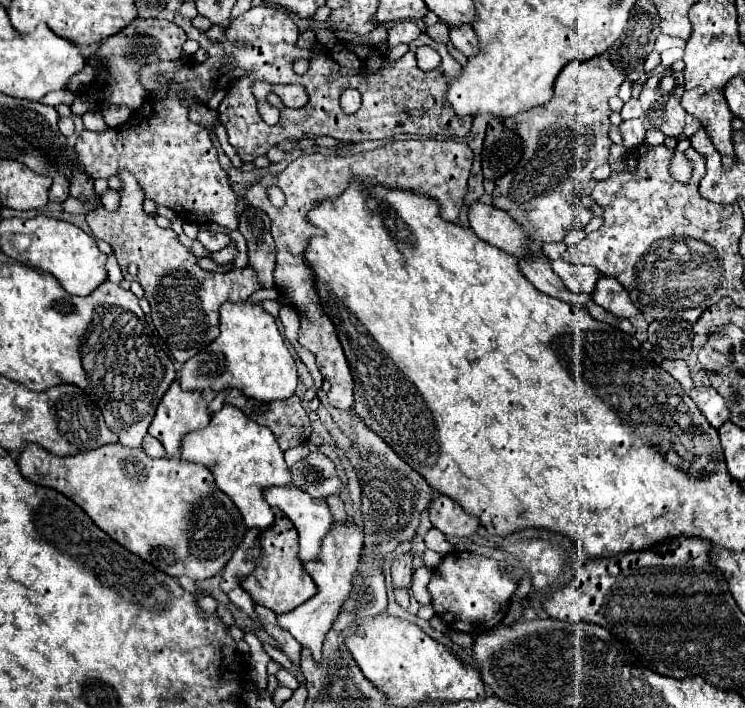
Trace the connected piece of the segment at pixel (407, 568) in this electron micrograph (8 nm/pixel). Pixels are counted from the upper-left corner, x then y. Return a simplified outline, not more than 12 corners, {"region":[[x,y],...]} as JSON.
{"region":[[411,552],[393,562],[391,576],[395,588],[411,588]]}

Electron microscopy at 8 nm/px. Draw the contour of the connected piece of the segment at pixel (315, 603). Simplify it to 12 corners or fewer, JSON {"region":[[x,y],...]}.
{"region":[[335,522],[319,562],[305,564],[317,594],[277,616],[321,662],[361,558],[363,530]]}

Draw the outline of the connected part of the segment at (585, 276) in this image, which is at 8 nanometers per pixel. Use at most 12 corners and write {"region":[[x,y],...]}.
{"region":[[553,260],[553,272],[575,294],[591,294],[599,272],[593,266]]}

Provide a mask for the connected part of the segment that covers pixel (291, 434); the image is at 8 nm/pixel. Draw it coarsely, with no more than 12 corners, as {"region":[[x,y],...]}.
{"region":[[231,388],[225,402],[271,428],[281,450],[309,440],[311,422],[295,394],[257,402]]}

